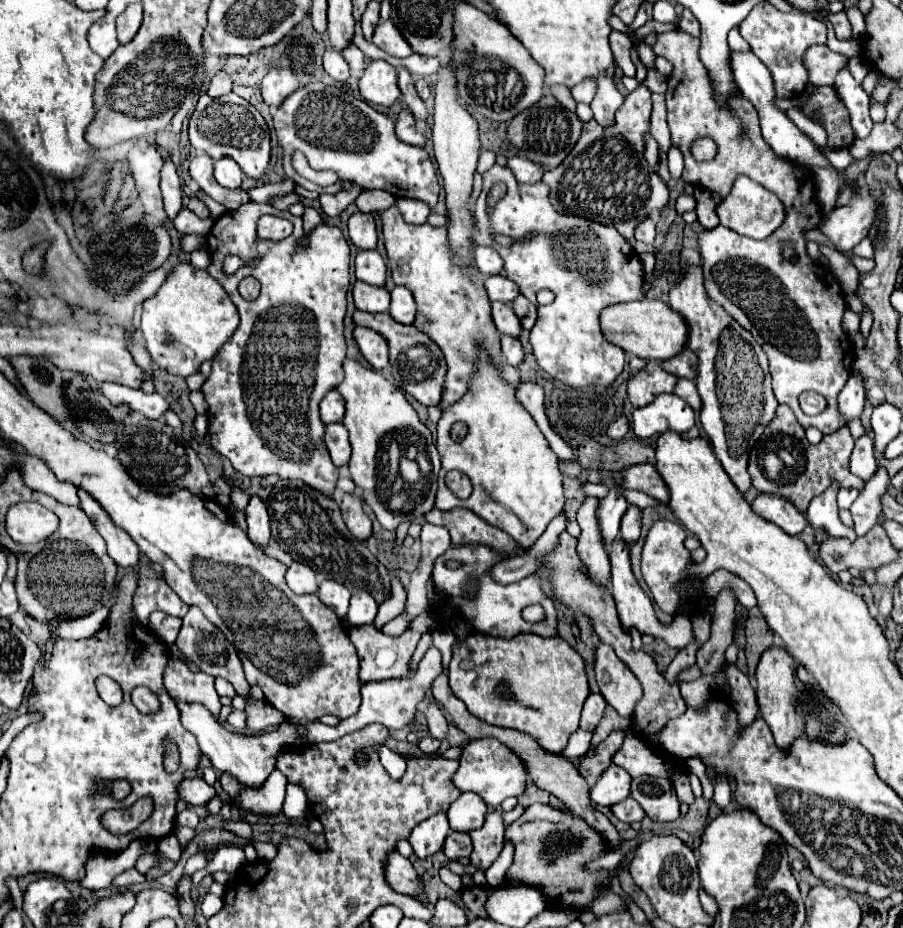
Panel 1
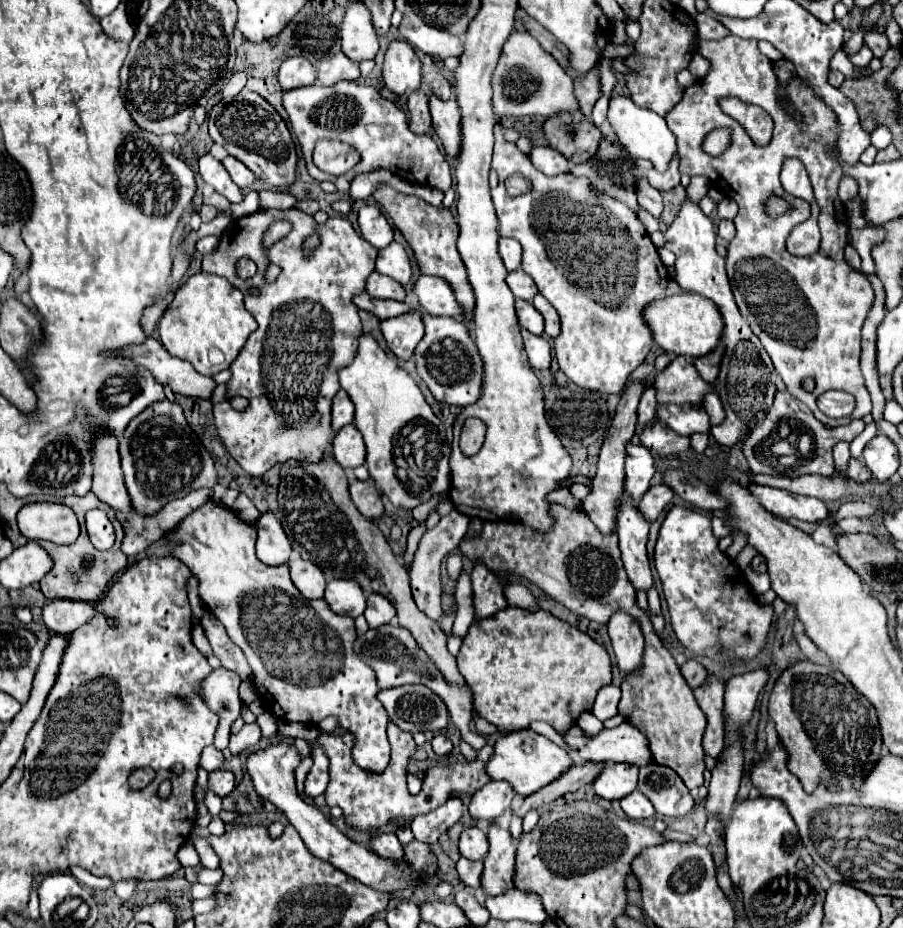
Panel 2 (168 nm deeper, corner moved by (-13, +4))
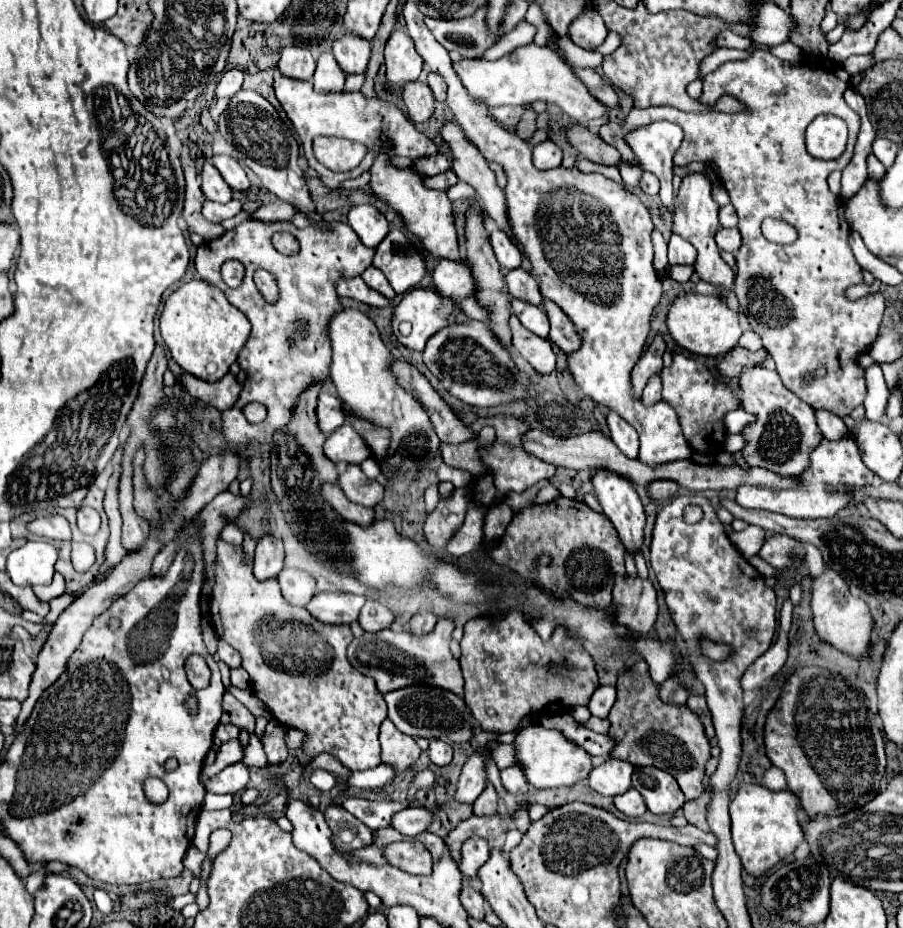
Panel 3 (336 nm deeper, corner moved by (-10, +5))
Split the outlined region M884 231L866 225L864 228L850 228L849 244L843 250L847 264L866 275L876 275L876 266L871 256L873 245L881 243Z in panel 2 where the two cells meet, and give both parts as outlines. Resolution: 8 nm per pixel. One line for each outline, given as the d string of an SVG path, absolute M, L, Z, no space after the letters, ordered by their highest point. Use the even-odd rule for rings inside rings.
M866 225L864 228L850 228L849 244L857 250L862 261L862 273L876 275L876 266L871 256L873 245L881 243L884 239L884 231Z
M847 244L845 250L843 250L843 254L849 266L851 266L854 270L857 270L857 272L861 271L862 268L861 258L857 250L855 250L855 248L851 246L851 244Z

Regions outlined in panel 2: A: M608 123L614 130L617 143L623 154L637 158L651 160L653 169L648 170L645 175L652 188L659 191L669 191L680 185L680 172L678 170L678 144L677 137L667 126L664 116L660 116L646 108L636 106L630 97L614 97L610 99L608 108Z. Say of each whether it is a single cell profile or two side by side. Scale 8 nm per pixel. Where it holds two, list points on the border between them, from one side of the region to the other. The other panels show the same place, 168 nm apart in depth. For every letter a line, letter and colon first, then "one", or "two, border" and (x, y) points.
A: two, border (676, 156), (663, 172), (653, 169)

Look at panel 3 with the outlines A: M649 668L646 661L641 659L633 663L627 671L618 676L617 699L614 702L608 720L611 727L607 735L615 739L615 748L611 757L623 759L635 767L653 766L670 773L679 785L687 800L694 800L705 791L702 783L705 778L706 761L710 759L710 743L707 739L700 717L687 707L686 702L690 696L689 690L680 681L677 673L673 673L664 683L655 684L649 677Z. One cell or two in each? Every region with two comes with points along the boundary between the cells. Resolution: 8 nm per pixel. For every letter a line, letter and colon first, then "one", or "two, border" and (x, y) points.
A: two, border (661, 684), (659, 686), (659, 696), (665, 702), (684, 704)

